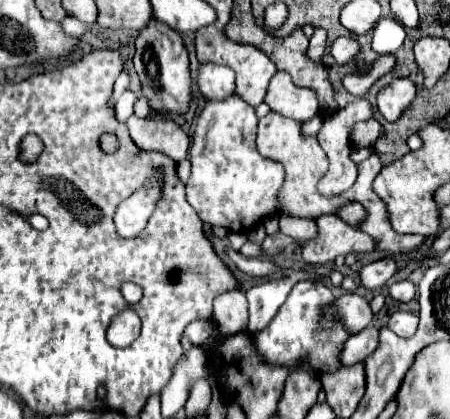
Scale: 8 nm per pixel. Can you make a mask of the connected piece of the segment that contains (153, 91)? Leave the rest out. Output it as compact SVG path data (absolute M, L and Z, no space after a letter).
M152 16L148 26L136 36L136 54L134 68L142 82L142 94L150 100L150 108L158 112L182 114L190 104L190 68L188 68L188 50L182 42L182 36L176 30L168 30L164 22L156 22Z

